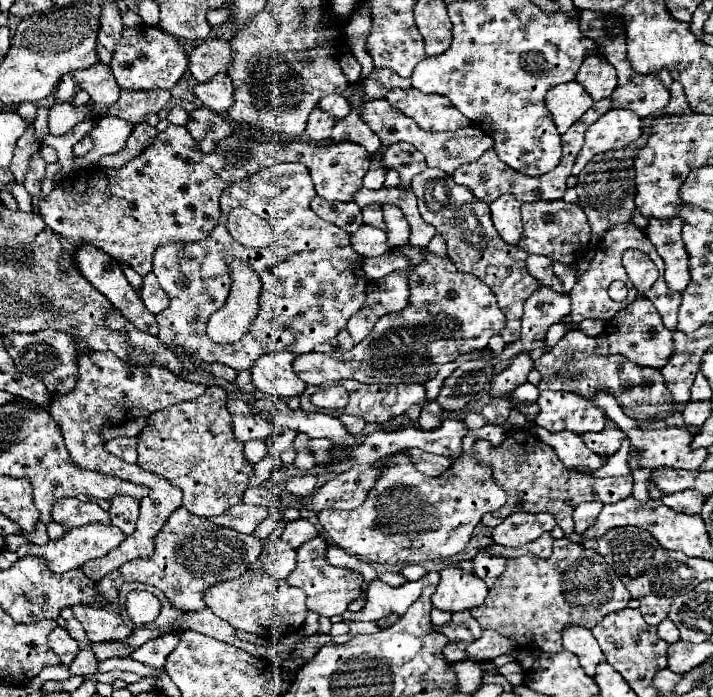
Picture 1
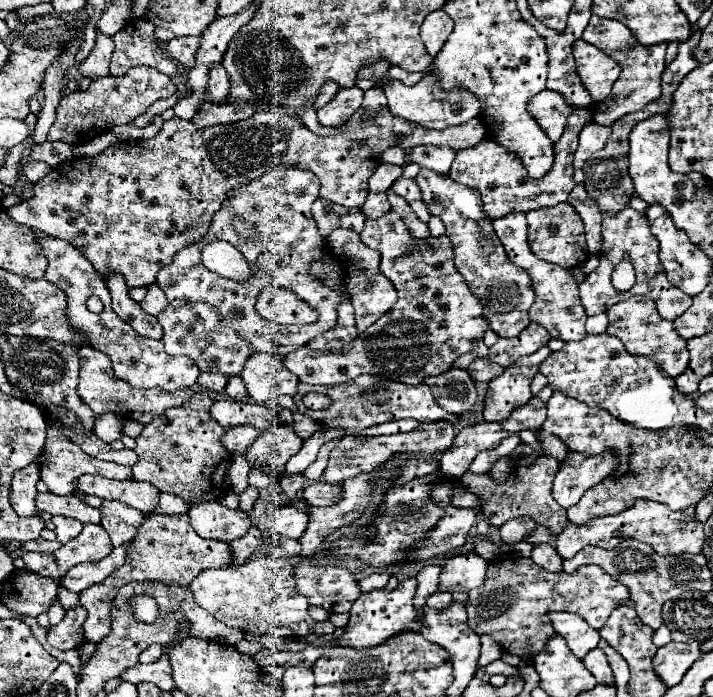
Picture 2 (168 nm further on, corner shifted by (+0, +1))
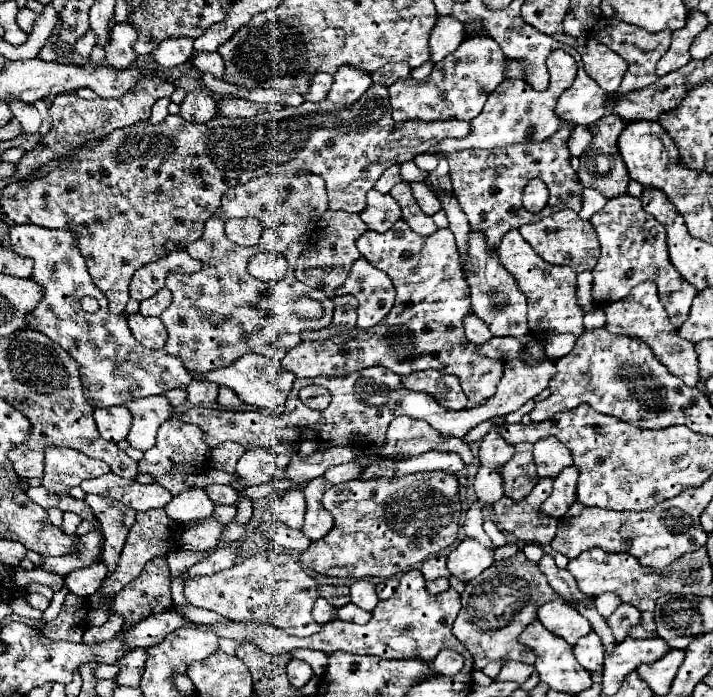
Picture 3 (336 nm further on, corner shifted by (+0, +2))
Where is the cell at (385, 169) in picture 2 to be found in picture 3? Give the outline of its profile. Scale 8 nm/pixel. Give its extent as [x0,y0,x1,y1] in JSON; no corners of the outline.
[374,164,402,194]

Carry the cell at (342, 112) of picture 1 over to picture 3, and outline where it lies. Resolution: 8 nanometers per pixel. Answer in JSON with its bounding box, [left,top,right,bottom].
[304,74,332,102]

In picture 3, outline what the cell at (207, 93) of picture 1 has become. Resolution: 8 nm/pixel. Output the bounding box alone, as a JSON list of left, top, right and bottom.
[194,52,224,80]

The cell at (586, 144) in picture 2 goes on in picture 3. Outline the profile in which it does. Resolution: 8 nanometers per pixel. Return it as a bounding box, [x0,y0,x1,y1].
[568,126,594,156]

